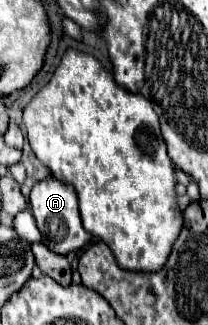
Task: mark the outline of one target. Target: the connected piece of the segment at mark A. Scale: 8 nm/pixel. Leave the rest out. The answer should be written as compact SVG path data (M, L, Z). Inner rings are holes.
M51 175L43 181L37 181L29 195L29 211L31 211L39 231L43 233L43 243L59 255L77 251L77 249L85 247L91 239L91 235L81 225L81 217L79 217L79 209L77 209L77 193L69 183L63 183Z

